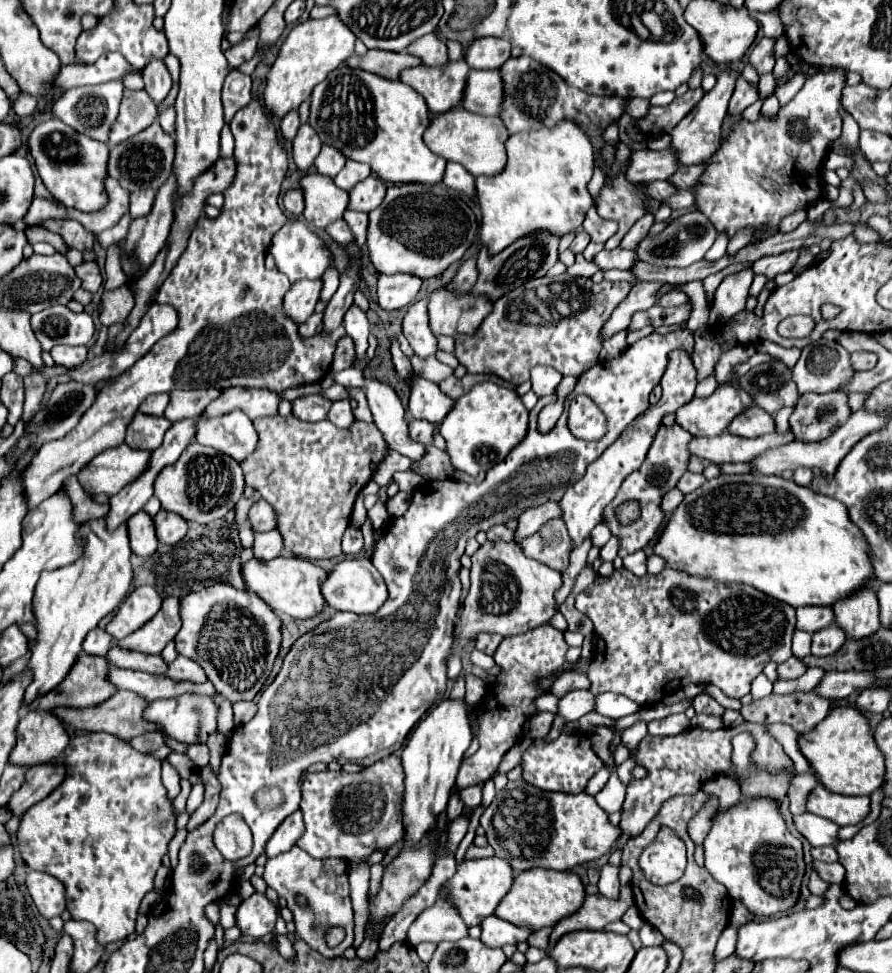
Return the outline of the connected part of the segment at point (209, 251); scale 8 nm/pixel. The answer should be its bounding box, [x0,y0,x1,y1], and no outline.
[21,101,345,511]

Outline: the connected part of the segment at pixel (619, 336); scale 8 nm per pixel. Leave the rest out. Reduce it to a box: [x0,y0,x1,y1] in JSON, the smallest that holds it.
[599,329,627,361]

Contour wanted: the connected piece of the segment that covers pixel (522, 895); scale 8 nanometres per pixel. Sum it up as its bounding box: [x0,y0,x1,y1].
[495,869,585,929]

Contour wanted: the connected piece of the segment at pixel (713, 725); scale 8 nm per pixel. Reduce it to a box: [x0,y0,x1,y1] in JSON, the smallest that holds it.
[691,715,723,729]

